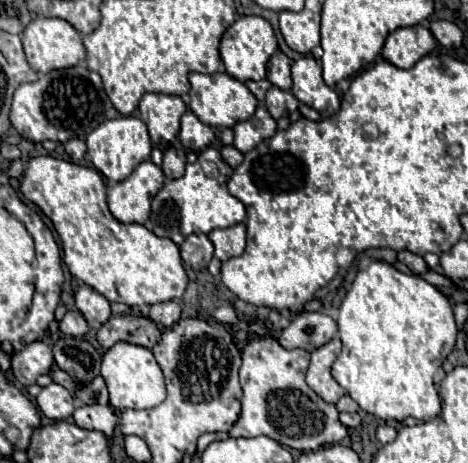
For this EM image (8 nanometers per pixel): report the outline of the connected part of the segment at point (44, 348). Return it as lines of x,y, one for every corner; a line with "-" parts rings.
32,342
24,352
12,356
12,372
22,386
30,386
40,374
48,374
52,364
52,348
46,342

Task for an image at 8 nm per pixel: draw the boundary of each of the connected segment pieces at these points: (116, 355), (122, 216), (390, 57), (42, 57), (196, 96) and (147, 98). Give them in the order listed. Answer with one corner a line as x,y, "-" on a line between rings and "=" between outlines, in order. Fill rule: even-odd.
116,344
106,350
102,358
102,376
110,390
110,404
116,410
132,408
146,410
158,406
166,398
164,374
148,348
136,348
136,344
=
150,160
142,162
126,180
108,190
108,206
118,222
144,224
150,216
152,196
162,188
164,174
=
422,24
398,28
388,34
382,48
382,56
398,68
412,68
422,56
434,50
434,44
436,40
432,32
=
36,18
36,20
32,20
22,34
22,44
24,44
26,60
32,66
32,70
44,72
44,74
50,70
76,66
78,62
82,62
86,58
86,50
84,50
80,34
76,32
76,28
72,24
68,24
62,18
=
214,72
214,74
190,74
190,110
198,116
200,122
212,126
212,128
234,128
240,120
248,120
252,112
258,106
256,96
236,78
228,76
226,72
=
144,94
140,104
140,118
146,122
154,144
172,142
180,130
180,118
186,112
186,104
180,96
168,94

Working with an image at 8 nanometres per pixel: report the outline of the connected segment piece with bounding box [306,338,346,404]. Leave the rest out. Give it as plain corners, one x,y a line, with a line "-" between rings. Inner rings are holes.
334,338
330,340
328,344
320,346
318,350
312,352
312,360
310,360
310,366
308,366
308,374
306,374
306,382
308,386
324,400
324,402
330,402
330,404
336,404
344,394
346,390
332,378
330,374
330,368
334,364
334,360
338,358
340,354
340,338

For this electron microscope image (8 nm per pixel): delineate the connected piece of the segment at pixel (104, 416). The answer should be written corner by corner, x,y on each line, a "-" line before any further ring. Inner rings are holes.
100,404
80,406
80,408
74,410
72,418
80,428
100,430
108,438
114,436
114,429
116,428
116,422
118,422
118,416
116,416
114,408
112,406
100,406

